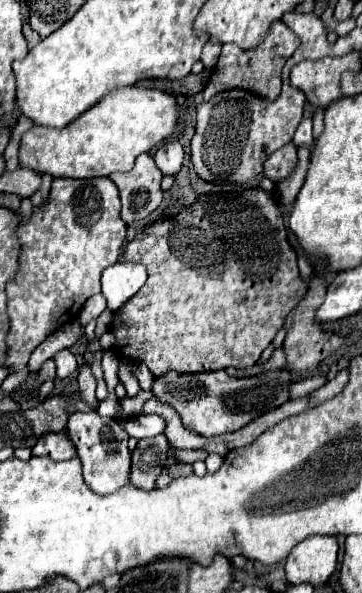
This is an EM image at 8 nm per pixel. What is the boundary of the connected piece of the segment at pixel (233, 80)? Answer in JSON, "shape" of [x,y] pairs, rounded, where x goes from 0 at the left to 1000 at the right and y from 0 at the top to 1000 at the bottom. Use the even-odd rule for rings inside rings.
{"shape":[[[760,34],[749,40],[732,67],[710,81],[666,84],[649,74],[622,74],[616,88],[605,94],[605,105],[599,105],[599,111],[594,111],[572,145],[561,152],[566,169],[577,169],[599,155],[616,155],[616,152],[633,152],[633,148],[677,148],[688,155],[704,155],[704,159],[738,165],[738,169],[765,165],[765,159],[776,155],[776,118],[782,118],[782,108],[820,84],[820,78],[826,78],[826,64],[776,34]]]}

